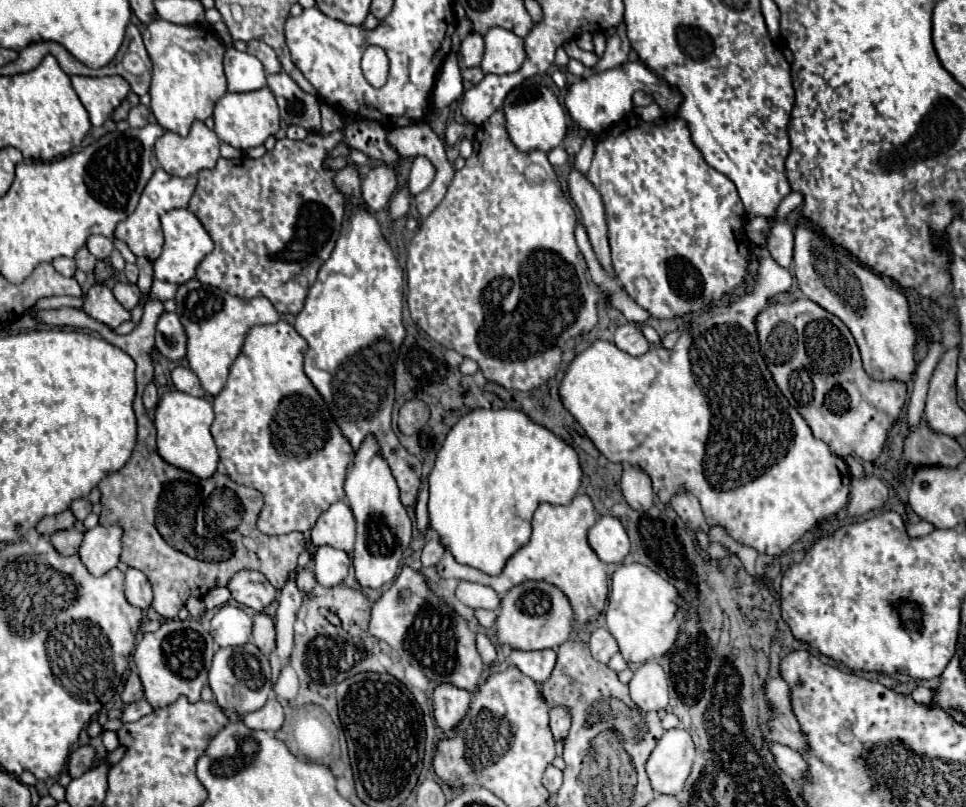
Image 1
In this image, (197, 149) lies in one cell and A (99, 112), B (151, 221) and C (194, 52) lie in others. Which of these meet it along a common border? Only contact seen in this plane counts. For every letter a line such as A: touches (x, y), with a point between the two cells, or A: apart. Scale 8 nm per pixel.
A: apart
B: touches (174, 175)
C: touches (188, 130)

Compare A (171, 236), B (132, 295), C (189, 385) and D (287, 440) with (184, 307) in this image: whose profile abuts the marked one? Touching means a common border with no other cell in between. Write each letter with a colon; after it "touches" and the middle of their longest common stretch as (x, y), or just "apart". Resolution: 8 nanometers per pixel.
A: touches (186, 281)
B: apart
C: touches (196, 377)
D: touches (240, 352)

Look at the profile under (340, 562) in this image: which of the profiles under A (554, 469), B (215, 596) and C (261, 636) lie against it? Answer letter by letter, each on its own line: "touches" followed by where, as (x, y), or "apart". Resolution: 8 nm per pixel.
A: apart
B: apart
C: apart

